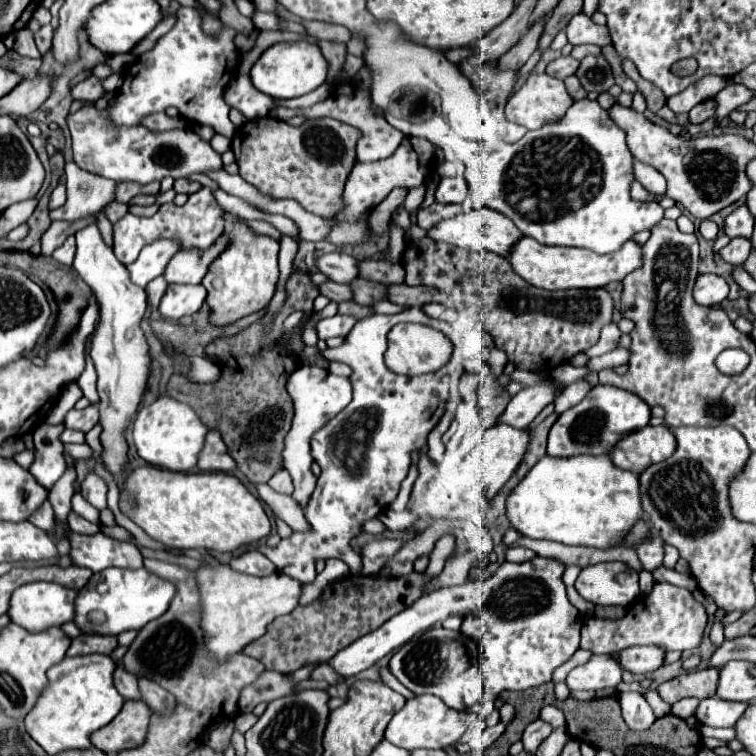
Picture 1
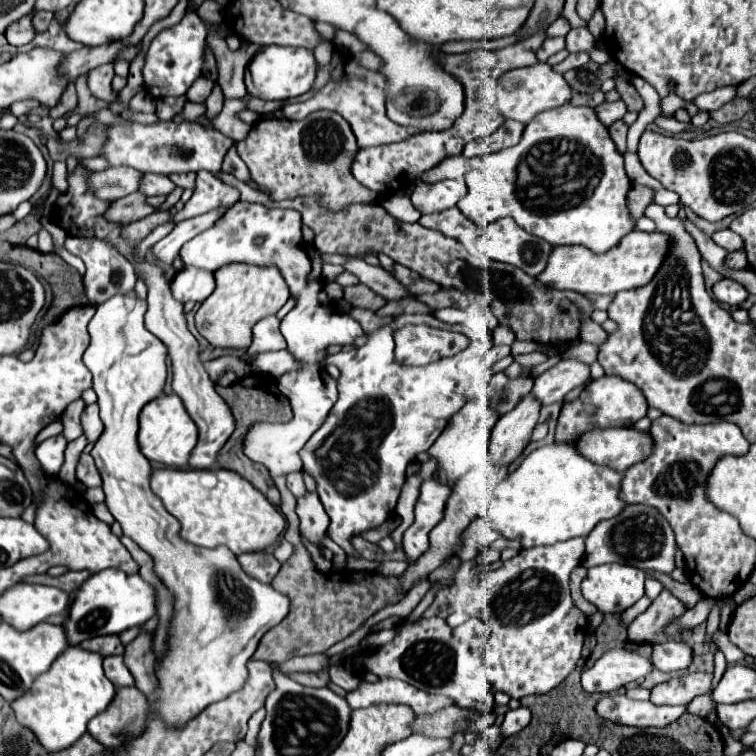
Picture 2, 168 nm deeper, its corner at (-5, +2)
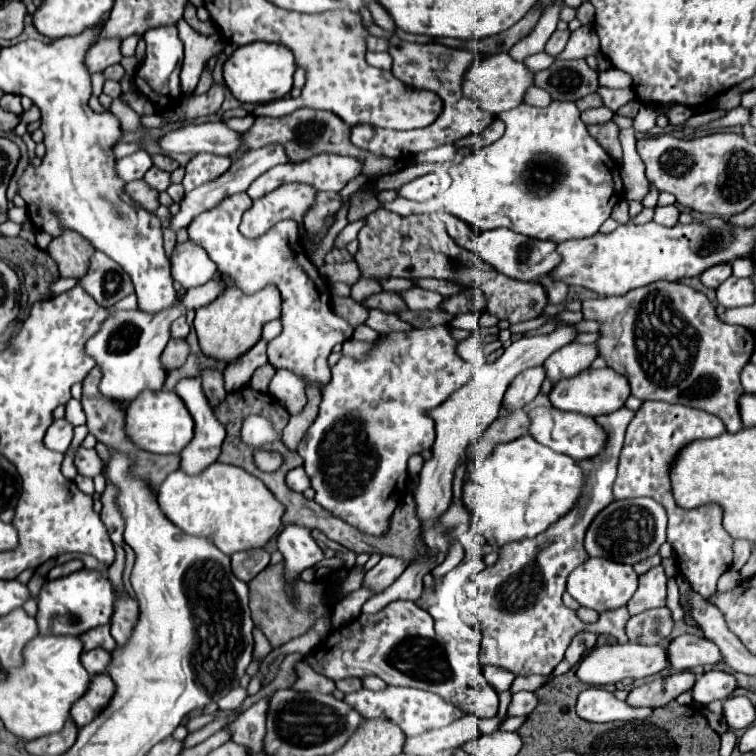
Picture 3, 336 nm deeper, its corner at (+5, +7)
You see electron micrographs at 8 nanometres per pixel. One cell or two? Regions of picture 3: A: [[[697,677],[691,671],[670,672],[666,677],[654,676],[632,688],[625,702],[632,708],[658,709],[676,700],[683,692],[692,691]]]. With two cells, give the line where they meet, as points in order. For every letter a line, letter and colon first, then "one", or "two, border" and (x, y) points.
A: one

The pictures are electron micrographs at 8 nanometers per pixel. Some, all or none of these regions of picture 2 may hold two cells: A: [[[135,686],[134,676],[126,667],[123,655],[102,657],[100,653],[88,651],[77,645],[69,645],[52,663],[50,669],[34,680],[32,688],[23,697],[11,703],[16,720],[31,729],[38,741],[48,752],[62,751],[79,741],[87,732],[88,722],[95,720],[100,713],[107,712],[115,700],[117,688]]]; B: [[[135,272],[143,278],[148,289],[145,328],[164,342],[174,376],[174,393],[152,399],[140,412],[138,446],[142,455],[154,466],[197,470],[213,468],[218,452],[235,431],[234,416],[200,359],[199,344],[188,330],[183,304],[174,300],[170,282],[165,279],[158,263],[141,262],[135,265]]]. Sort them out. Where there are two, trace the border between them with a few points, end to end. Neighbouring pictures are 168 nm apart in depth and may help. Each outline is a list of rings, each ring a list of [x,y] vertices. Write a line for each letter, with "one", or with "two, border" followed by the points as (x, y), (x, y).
A: two, border (103, 658), (103, 672), (117, 687)
B: two, border (173, 394), (179, 398), (197, 429), (195, 445), (190, 451), (188, 458), (189, 467)

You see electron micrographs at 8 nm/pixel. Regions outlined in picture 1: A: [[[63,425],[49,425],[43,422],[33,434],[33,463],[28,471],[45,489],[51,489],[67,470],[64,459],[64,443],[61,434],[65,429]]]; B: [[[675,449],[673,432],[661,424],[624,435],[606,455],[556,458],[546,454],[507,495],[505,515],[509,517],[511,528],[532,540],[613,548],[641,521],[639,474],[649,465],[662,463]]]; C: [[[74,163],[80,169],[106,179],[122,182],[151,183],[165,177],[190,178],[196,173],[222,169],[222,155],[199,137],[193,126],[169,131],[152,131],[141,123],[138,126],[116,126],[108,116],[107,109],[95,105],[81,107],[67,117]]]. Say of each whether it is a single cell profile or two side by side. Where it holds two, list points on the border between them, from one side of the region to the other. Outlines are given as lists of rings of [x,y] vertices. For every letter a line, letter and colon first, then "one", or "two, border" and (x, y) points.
A: one
B: two, border (605, 456), (617, 466), (628, 469), (637, 476)
C: one

